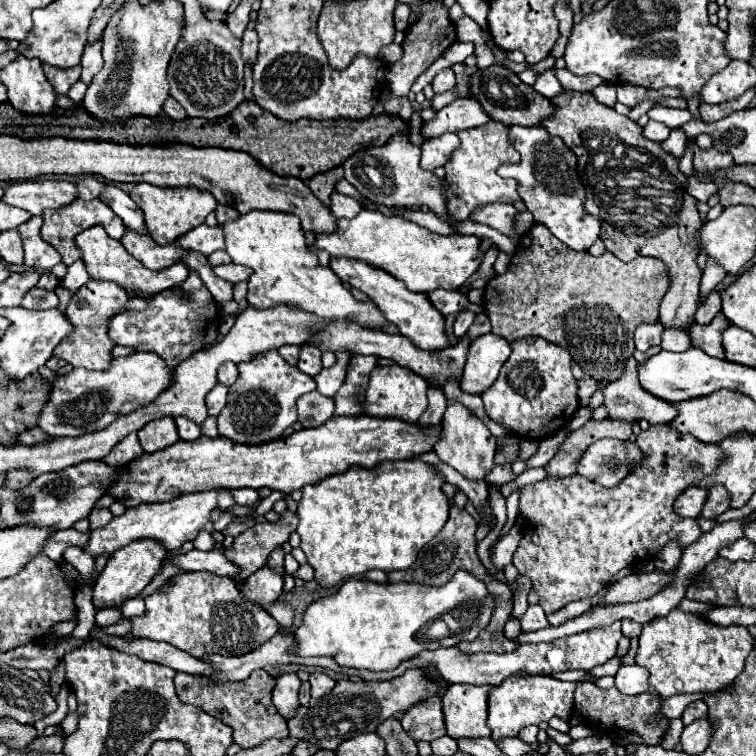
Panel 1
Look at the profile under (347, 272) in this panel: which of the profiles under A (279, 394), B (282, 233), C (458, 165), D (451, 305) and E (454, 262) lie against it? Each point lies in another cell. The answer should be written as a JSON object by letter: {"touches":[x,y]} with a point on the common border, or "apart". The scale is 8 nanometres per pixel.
{"A":"apart","B":{"touches":[380,310]},"C":"apart","D":{"touches":[434,306]},"E":{"touches":[381,269]}}

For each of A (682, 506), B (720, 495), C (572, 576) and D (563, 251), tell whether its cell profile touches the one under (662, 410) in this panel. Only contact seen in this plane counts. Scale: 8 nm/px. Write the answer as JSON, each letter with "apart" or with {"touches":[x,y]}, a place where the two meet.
{"A":"apart","B":"apart","C":{"touches":[659,424]},"D":{"touches":[623,372]}}

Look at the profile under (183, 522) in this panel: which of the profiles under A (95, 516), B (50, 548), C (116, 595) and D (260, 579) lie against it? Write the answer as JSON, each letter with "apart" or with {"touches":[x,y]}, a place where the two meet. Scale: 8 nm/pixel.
{"A":{"touches":[102,525]},"B":{"touches":[88,539]},"C":{"touches":[140,540]},"D":"apart"}

